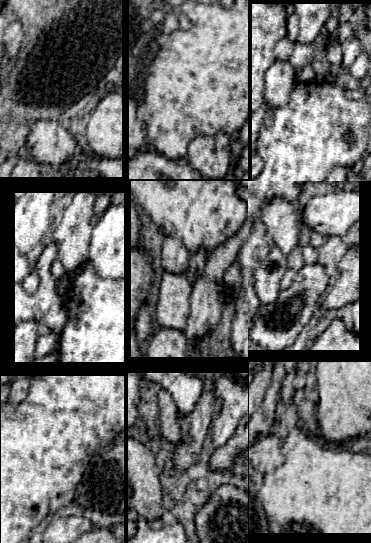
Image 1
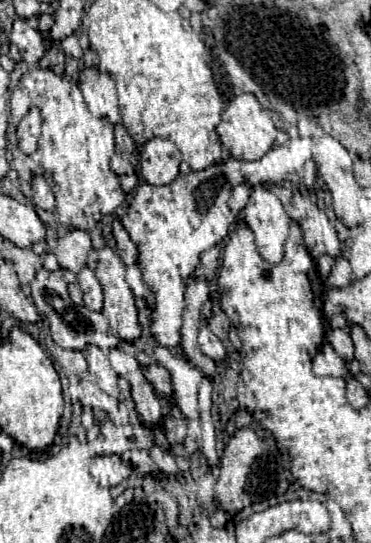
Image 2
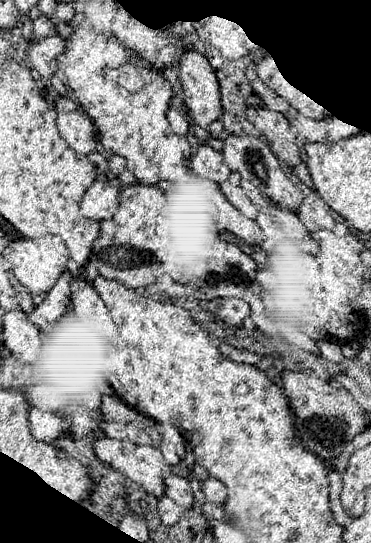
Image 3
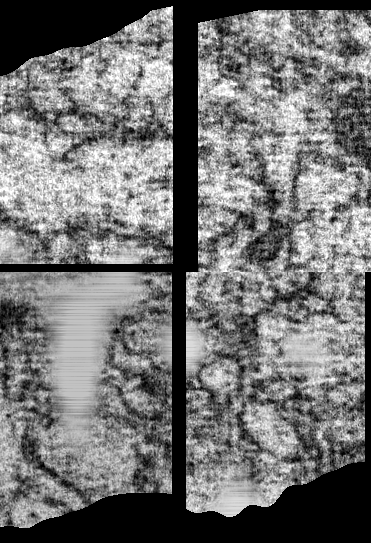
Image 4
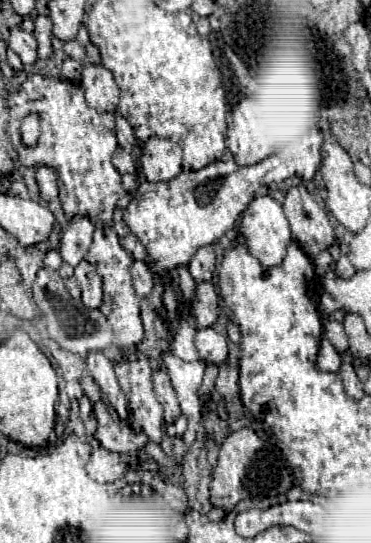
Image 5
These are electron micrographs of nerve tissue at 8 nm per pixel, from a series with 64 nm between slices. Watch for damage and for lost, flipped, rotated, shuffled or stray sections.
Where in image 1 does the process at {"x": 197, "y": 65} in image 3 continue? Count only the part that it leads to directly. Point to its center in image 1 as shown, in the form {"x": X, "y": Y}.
{"x": 333, "y": 215}

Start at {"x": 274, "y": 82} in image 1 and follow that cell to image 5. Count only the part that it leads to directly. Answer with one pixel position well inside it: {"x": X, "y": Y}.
{"x": 102, "y": 93}

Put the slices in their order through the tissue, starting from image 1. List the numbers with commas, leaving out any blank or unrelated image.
1, 5, 2, 4, 3

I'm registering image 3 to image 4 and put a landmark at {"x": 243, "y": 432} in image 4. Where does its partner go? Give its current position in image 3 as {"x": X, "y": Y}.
{"x": 223, "y": 106}

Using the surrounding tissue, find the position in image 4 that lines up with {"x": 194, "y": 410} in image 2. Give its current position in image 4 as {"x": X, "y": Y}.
{"x": 36, "y": 285}

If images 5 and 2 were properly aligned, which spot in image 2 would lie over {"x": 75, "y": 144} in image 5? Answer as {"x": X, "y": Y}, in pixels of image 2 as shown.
{"x": 73, "y": 146}

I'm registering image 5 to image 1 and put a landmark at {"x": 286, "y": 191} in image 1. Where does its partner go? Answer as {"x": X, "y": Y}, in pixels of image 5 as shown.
{"x": 74, "y": 200}

